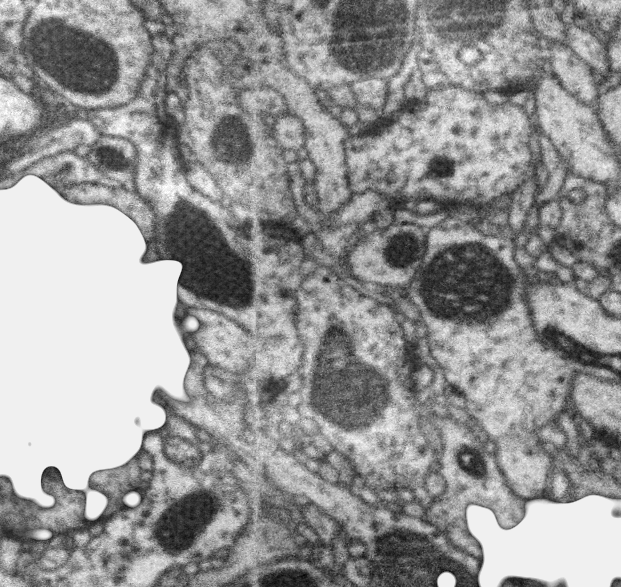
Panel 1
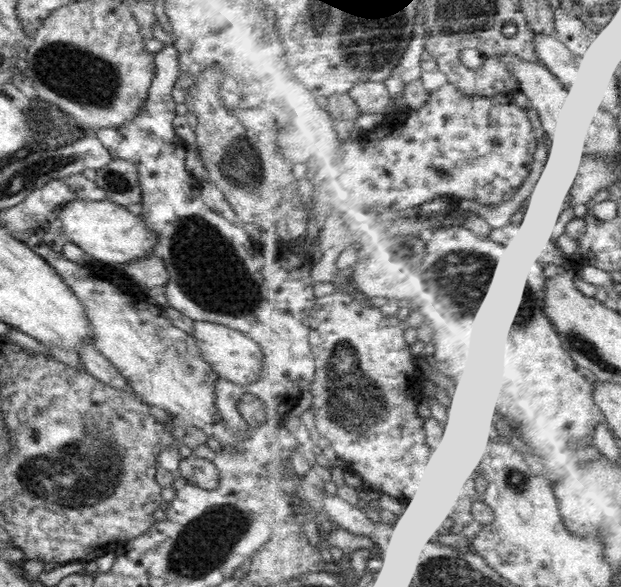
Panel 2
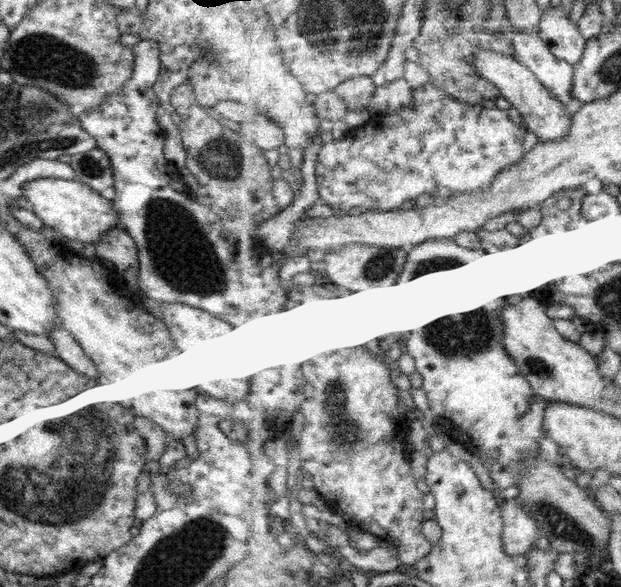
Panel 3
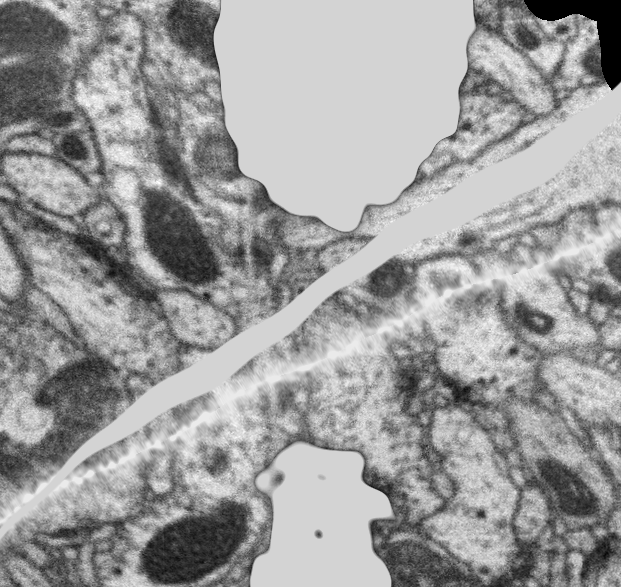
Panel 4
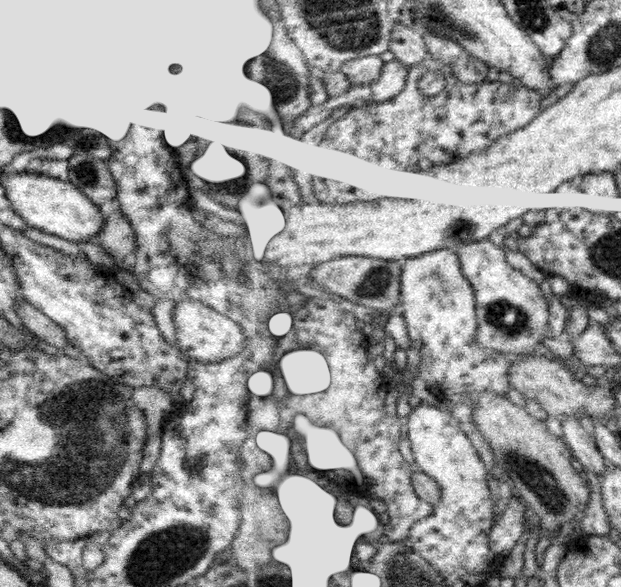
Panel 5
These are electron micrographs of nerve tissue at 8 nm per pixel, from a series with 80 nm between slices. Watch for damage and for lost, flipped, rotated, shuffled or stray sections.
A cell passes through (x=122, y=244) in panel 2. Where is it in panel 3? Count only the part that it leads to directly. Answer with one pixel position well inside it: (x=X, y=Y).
(x=77, y=211)

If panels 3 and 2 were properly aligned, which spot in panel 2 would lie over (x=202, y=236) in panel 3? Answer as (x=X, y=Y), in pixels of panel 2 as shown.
(x=227, y=252)

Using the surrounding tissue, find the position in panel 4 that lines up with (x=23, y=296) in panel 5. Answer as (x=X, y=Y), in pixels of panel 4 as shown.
(x=7, y=266)

